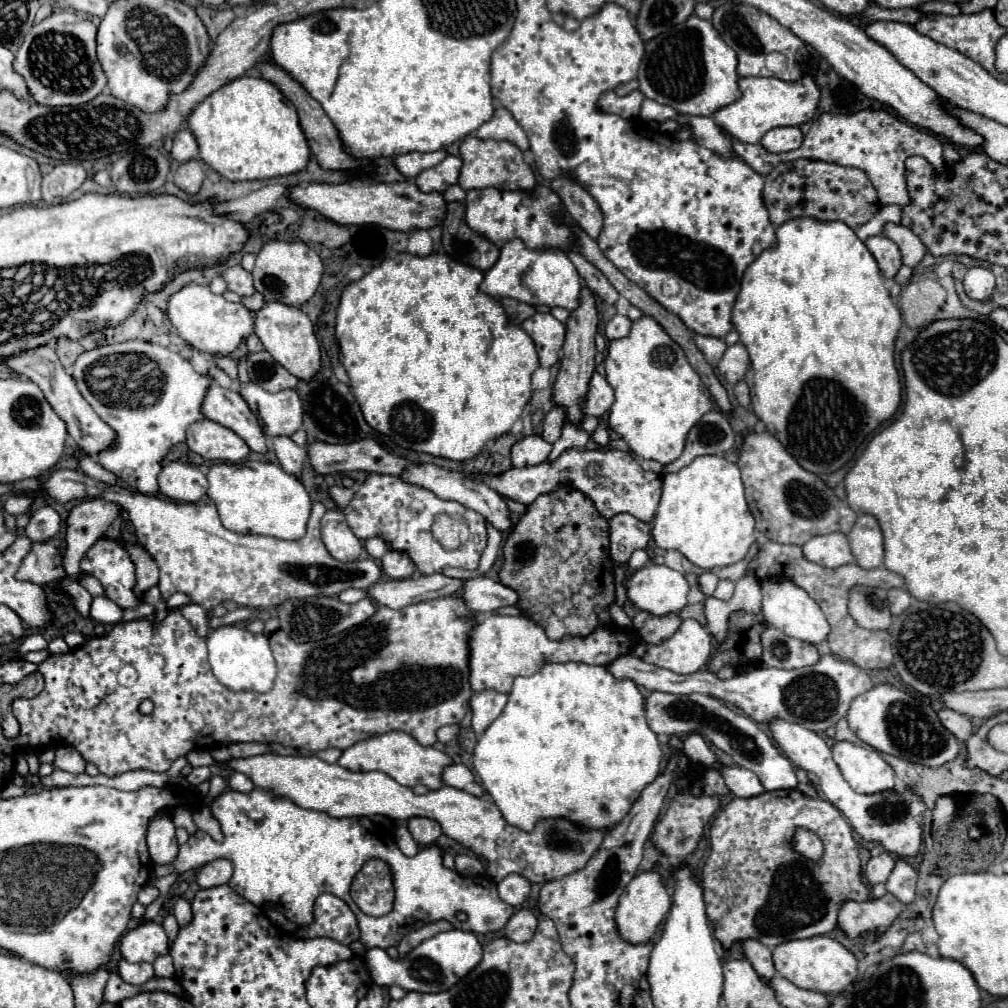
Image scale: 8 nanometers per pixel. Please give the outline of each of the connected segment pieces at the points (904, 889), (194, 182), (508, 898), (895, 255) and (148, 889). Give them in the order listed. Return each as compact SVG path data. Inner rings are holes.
M903 858L895 860L895 868L891 870L887 878L887 892L897 896L901 902L909 904L915 900L915 884L917 884L917 872L911 864L907 864Z
M199 160L183 162L183 164L177 168L175 176L173 176L175 184L177 184L181 190L189 192L189 194L195 194L195 192L201 188L203 178L205 178L205 168L201 166Z
M509 874L507 878L503 878L499 884L497 884L497 890L499 890L499 898L511 906L519 906L531 892L531 886L529 886L529 880L519 876L519 874Z
M871 236L865 240L865 246L869 248L869 252L873 254L873 258L879 264L879 270L885 278L893 278L901 266L901 252L899 246L895 242L891 242L885 236Z
M147 884L141 892L139 892L139 902L143 904L143 906L149 906L155 898L159 896L159 890L155 888L155 886L151 886L151 884Z

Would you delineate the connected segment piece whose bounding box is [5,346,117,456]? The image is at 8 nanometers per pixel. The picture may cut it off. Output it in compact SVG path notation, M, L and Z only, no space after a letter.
M41 346L41 348L35 348L35 350L27 350L23 352L21 356L13 356L13 358L7 358L5 360L15 372L19 374L25 374L29 380L33 380L45 394L47 402L55 408L57 416L67 424L67 432L69 436L75 440L75 446L87 454L87 456L93 456L93 454L99 454L107 448L113 448L115 446L115 430L105 424L97 414L95 410L87 404L87 400L81 396L81 392L77 390L75 386L75 380L63 370L57 354L53 348L49 346Z

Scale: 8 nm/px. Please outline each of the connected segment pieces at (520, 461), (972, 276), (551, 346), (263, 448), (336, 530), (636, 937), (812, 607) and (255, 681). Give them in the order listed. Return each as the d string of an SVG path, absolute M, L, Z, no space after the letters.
M537 434L523 436L511 448L511 462L515 468L535 466L535 464L545 462L549 452L551 452L551 444L545 442L541 436L537 436Z
M975 266L975 268L967 270L963 284L965 284L965 292L971 300L987 302L987 300L991 300L991 294L995 290L995 276L991 270Z
M537 312L535 316L527 318L521 324L521 328L535 342L535 348L539 354L539 364L543 368L551 368L559 360L559 352L565 342L565 324L561 324L551 314Z
M211 384L203 400L203 414L239 434L253 452L267 452L267 436L239 392Z
M327 510L321 518L321 536L329 554L341 562L355 562L361 556L363 542L351 532L341 510Z
M655 872L637 874L627 884L627 888L623 890L623 894L619 898L619 906L615 912L615 924L617 924L619 936L631 944L651 942L655 938L655 934L659 932L659 926L665 922L669 908L671 908L671 896L667 894L667 890L663 886L661 876Z
M781 580L781 582L763 582L763 618L767 624L783 630L787 636L797 638L807 644L821 644L827 634L829 634L829 624L825 620L825 614L821 612L819 604L807 596L807 592L799 586L795 586L791 580Z
M237 625L219 626L207 634L209 664L217 680L231 690L267 692L273 686L277 668L265 634L253 634Z

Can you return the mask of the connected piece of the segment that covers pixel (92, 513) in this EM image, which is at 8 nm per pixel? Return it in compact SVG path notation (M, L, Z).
M87 498L87 500L81 500L67 516L65 520L65 542L67 542L67 550L65 550L65 572L67 576L71 576L73 580L77 580L91 596L101 596L103 594L103 588L97 580L87 580L87 576L81 574L81 568L79 568L79 562L83 558L83 554L95 544L97 538L101 538L107 528L113 524L113 520L119 516L119 506L113 504L113 502L107 502L107 500L101 500L101 498Z

